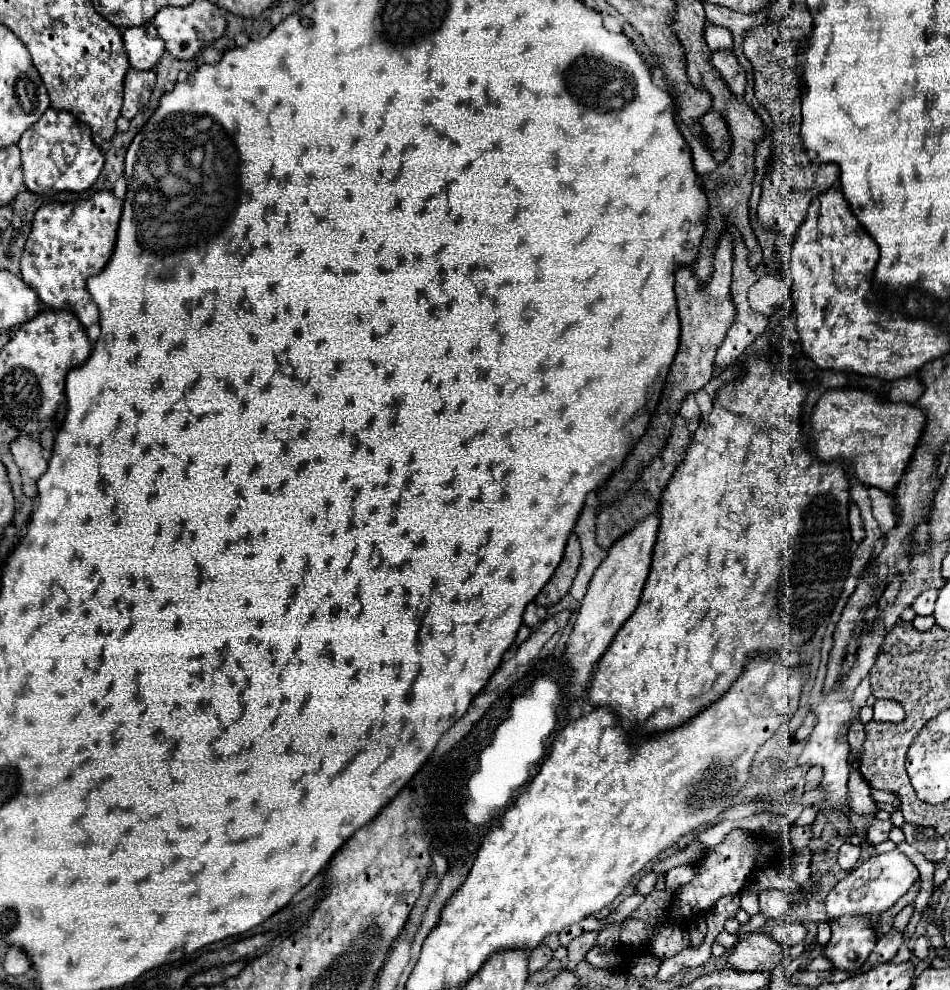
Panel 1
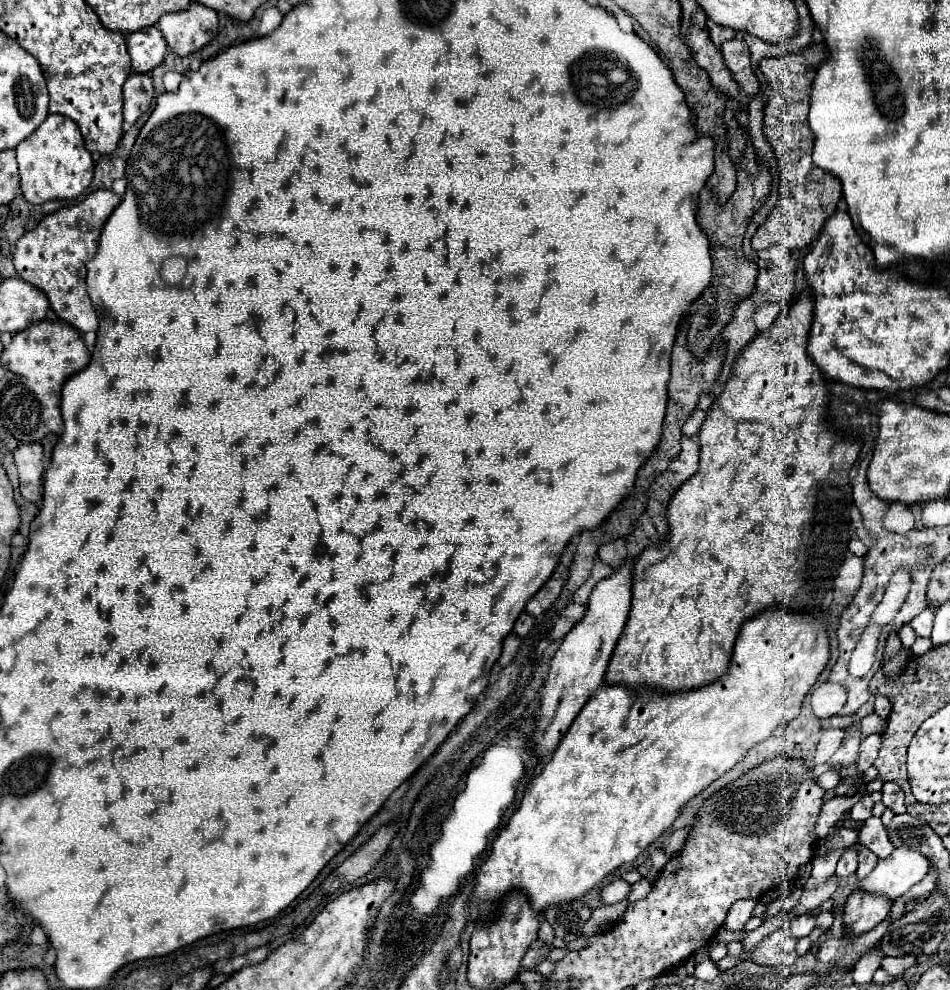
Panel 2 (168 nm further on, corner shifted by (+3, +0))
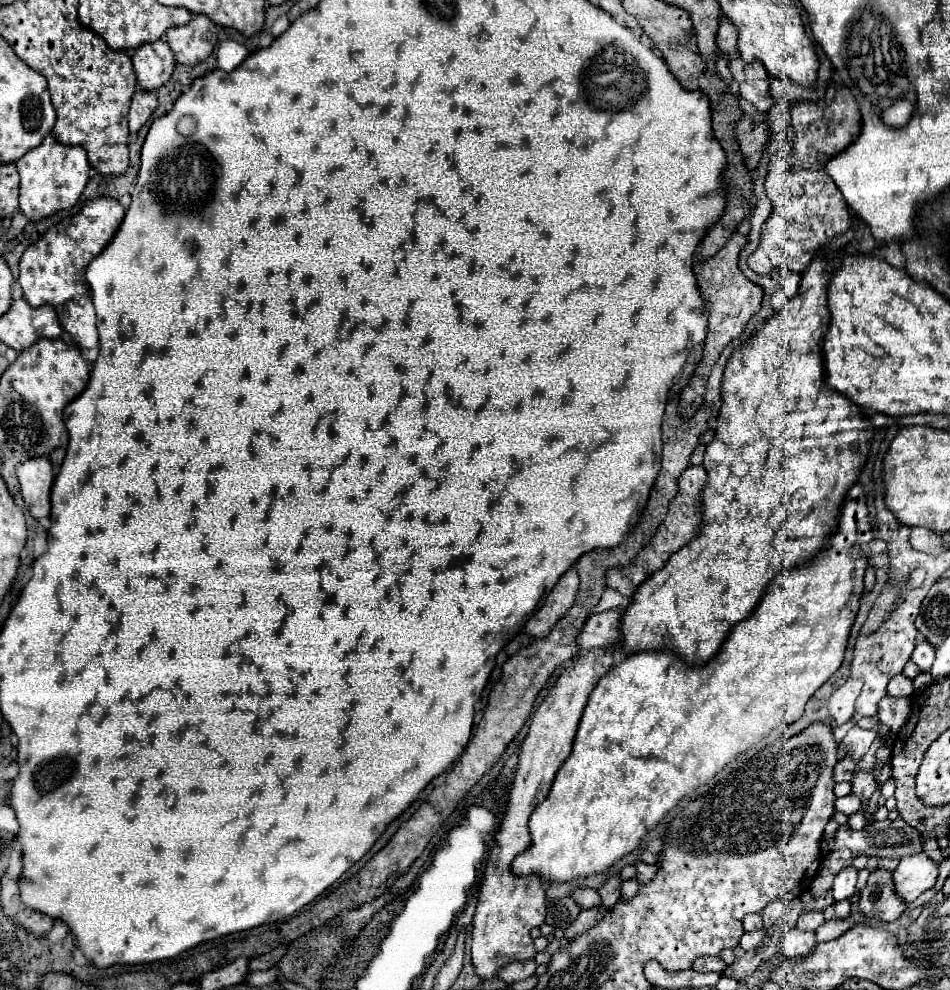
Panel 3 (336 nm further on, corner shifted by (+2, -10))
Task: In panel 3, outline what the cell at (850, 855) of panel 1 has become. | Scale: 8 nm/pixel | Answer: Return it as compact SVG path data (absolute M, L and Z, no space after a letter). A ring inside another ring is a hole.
M846 867L834 877L832 891L834 891L836 901L848 899L848 897L852 897L856 893L856 875L858 875L858 871L854 867Z

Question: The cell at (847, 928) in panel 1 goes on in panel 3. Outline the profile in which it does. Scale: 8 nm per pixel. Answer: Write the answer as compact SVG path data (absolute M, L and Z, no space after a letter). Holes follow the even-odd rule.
M876 867L870 873L868 883L860 893L858 907L866 917L882 919L884 923L898 919L904 913L906 903L896 895L892 871Z

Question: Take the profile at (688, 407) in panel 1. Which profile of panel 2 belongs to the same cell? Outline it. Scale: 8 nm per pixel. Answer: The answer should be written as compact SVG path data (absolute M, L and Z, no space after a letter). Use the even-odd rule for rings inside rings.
M697 407L697 409L687 417L687 421L685 421L685 425L683 425L683 435L687 435L687 437L689 437L689 435L695 435L695 433L699 431L703 419L705 419L705 411Z

